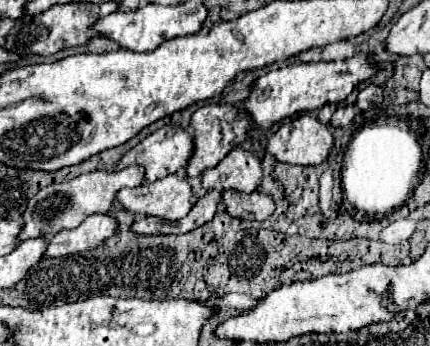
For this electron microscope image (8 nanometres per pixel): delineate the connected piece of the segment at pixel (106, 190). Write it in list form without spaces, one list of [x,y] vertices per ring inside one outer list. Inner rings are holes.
[[[134,164],[126,166],[122,170],[94,170],[82,176],[76,176],[68,182],[50,184],[42,188],[34,198],[28,200],[26,212],[24,212],[24,230],[20,232],[20,240],[38,238],[38,236],[54,236],[60,230],[78,228],[82,220],[90,214],[108,214],[112,206],[116,204],[116,194],[120,188],[136,188],[144,184],[144,168]]]

